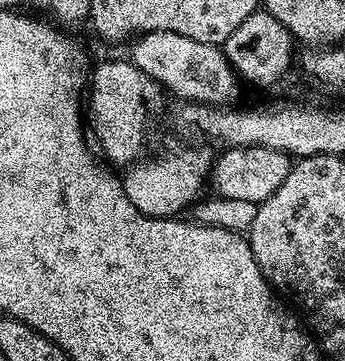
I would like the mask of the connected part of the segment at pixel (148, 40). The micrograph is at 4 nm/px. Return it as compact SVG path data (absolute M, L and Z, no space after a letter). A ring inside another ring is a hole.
M148 31L147 34L138 36L130 47L130 62L156 79L164 92L171 94L172 91L182 101L200 105L231 105L239 95L239 74L228 63L222 46L193 41L193 37L181 37L181 33Z

